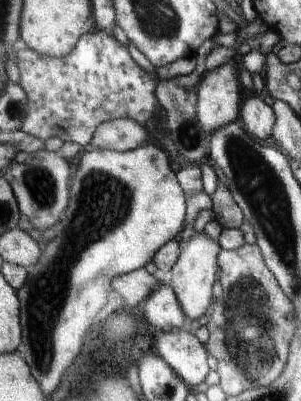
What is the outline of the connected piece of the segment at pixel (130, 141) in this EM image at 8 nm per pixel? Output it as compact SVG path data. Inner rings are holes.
M107 120L97 128L92 145L98 150L131 151L146 142L146 131L135 120Z

